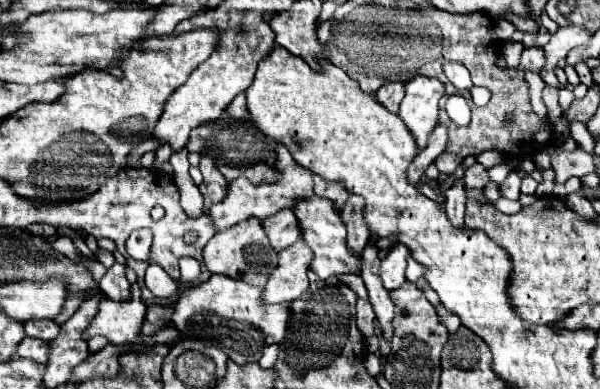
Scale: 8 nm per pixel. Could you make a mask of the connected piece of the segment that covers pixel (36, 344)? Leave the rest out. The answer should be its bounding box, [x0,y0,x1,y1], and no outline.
[17,336,51,362]

